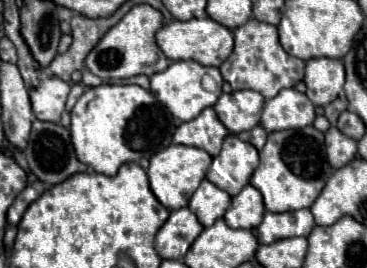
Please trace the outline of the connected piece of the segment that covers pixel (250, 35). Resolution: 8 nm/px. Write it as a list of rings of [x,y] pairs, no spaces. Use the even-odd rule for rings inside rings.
[[[250,19],[242,27],[234,29],[234,51],[232,55],[220,65],[220,73],[224,81],[232,85],[232,89],[252,89],[262,93],[266,99],[272,99],[278,95],[280,89],[294,87],[304,77],[304,61],[300,61],[294,55],[288,55],[280,41],[278,41],[278,29],[270,23],[262,23],[258,19]]]

